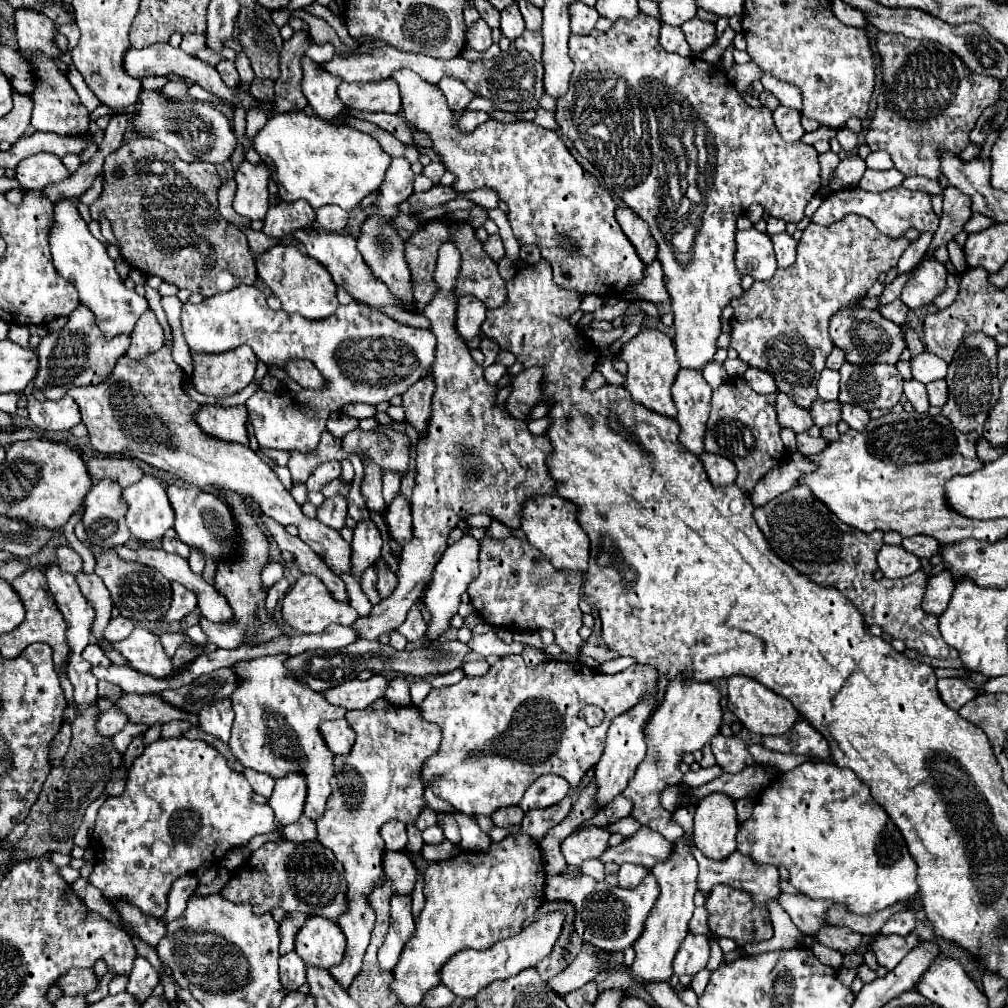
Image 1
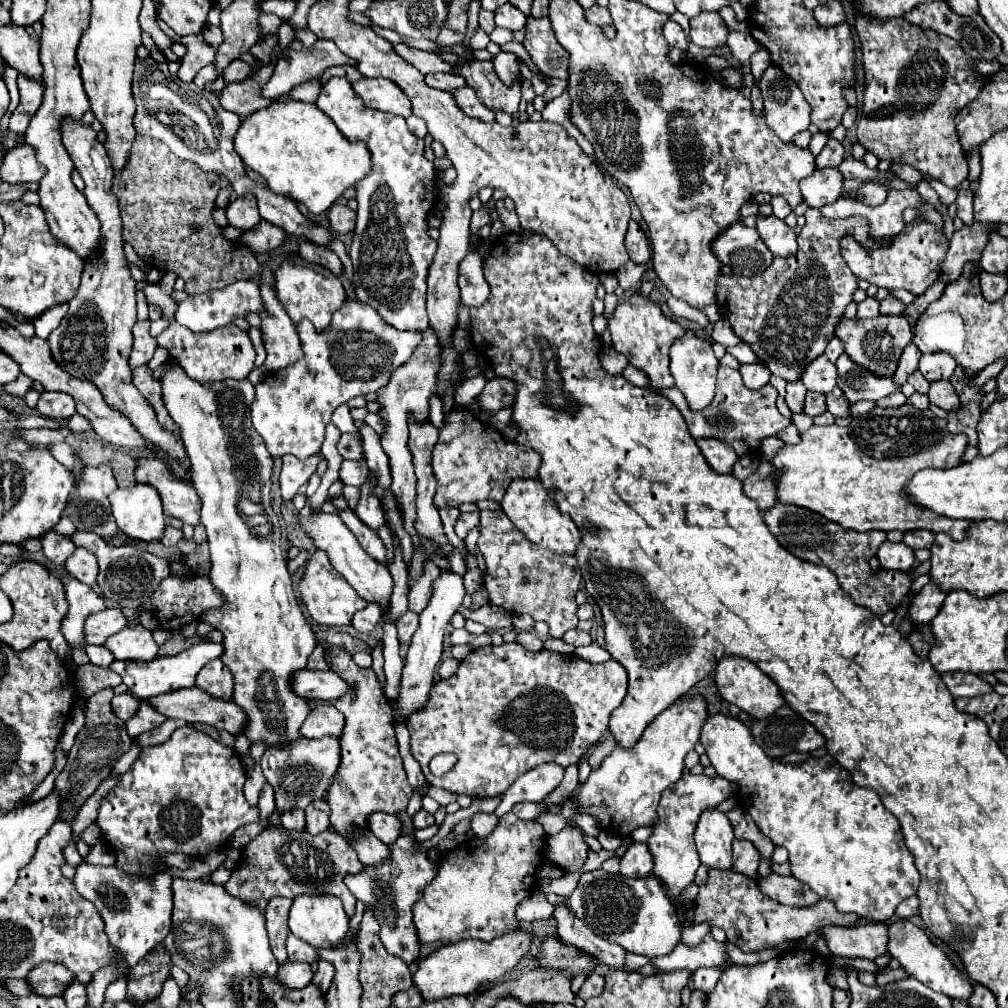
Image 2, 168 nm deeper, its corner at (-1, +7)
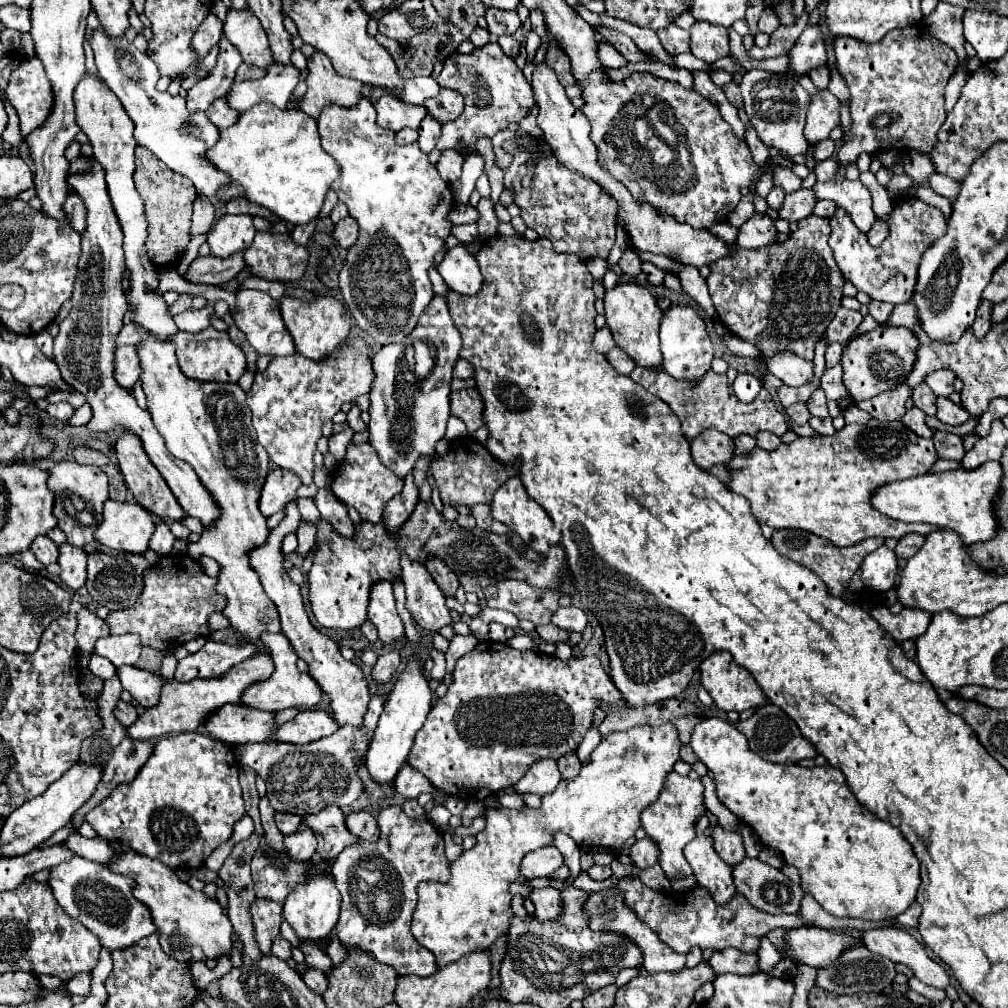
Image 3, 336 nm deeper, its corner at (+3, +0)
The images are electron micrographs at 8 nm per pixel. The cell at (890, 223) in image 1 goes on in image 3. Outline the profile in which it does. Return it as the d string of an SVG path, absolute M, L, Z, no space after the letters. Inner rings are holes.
M875 222L873 228L867 232L867 238L869 238L869 244L871 246L879 246L885 238L887 238L887 224L885 222Z

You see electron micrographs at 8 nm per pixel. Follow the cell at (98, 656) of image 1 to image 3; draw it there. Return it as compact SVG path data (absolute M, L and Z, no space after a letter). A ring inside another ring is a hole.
M97 654L91 656L91 662L89 662L89 670L97 676L97 678L111 678L115 674L115 666L111 666L111 662L107 662L107 658L101 658Z

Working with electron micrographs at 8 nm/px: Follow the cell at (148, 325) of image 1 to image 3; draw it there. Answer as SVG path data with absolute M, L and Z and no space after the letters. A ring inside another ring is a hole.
M121 346L115 350L115 382L125 390L131 390L133 384L139 380L141 366L135 352L135 346Z

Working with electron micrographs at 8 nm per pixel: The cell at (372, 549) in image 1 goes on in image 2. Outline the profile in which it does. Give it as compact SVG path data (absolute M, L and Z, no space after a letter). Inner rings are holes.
M361 487L361 499L359 499L357 507L355 507L355 513L373 531L377 531L377 529L381 529L385 525L381 501L379 501L377 495L371 493L369 487Z

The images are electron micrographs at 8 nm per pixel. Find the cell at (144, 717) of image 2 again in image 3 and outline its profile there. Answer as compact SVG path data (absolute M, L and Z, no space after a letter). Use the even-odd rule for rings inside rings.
M257 654L251 656L243 662L239 662L239 666L227 670L227 674L223 674L221 678L195 678L191 682L177 682L173 672L175 672L177 660L173 656L165 656L161 662L161 674L163 678L171 678L171 682L167 682L167 686L163 686L163 694L161 700L155 708L145 710L129 728L129 736L133 740L157 740L163 736L173 736L173 734L181 734L181 732L191 732L197 730L201 724L205 724L205 720L219 708L225 704L235 704L239 702L239 694L243 694L243 690L255 682L263 682L267 678L271 678L275 666L269 654Z

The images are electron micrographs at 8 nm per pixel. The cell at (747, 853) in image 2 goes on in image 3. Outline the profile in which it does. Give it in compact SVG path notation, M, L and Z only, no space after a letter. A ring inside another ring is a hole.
M717 824L713 828L713 832L711 832L711 838L713 838L715 852L719 852L719 856L729 866L733 866L733 864L737 864L737 862L741 862L745 858L745 848L743 848L741 836L737 832L727 832Z

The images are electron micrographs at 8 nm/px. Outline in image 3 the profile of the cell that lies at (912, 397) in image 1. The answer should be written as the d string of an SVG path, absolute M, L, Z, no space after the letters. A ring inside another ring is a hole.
M911 408L907 410L907 414L903 416L903 424L913 430L913 434L919 434L921 438L931 438L931 430L925 424L925 414L919 408Z

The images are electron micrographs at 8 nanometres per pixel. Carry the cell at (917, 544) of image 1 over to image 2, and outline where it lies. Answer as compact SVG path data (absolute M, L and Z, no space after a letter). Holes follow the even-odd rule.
M907 531L903 541L911 549L929 549L931 543L935 541L935 535L933 535L933 531Z

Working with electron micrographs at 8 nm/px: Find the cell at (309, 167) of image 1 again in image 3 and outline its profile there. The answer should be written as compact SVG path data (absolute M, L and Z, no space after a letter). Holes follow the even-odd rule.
M265 102L259 106L253 106L251 110L239 116L241 118L237 118L237 122L231 128L221 130L219 142L213 148L209 148L205 154L217 170L229 176L229 184L219 188L217 192L219 202L227 204L231 200L245 198L249 202L269 208L281 220L291 222L291 224L307 224L313 218L317 218L331 182L339 176L339 166L321 148L321 138L317 134L317 122L309 118L307 114L303 114L301 110L279 110L277 106L271 106Z

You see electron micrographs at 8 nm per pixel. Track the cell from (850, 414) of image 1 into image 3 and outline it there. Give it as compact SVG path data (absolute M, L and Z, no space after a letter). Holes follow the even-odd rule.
M817 388L817 390L813 392L813 396L807 400L807 410L809 410L813 416L825 418L825 416L829 416L825 402L827 402L827 400L825 400L825 394L823 394L823 390L821 390L821 388Z

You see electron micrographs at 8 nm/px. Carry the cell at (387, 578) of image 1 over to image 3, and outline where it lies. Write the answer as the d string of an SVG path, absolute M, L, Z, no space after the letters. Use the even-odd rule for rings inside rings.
M319 488L319 490L317 490L317 496L315 496L313 500L315 500L315 504L317 504L317 508L319 508L323 520L331 522L331 524L337 528L339 534L349 536L349 538L353 536L353 522L351 522L349 514L347 514L347 508L345 508L345 504L341 504L341 502L331 494L329 488Z

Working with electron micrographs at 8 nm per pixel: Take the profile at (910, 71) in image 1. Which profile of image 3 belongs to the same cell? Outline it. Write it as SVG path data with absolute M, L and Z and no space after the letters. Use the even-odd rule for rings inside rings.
M923 26L891 30L891 34L875 44L835 38L833 46L837 68L851 92L851 128L843 134L843 144L837 154L839 172L835 182L845 180L845 168L853 164L861 152L919 150L929 154L937 144L937 132L947 116L943 92L959 62L955 50L939 42Z

